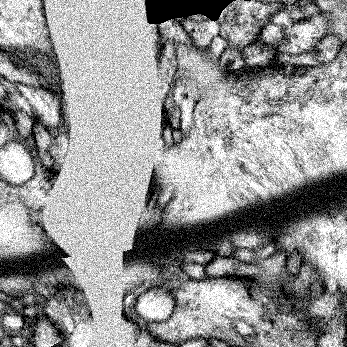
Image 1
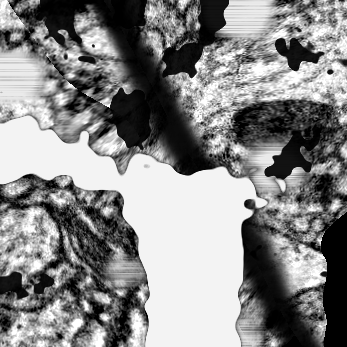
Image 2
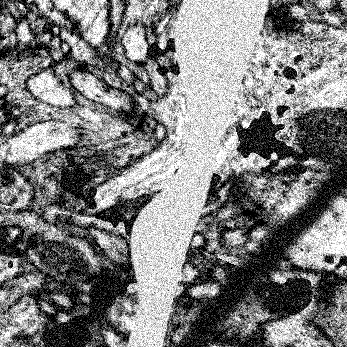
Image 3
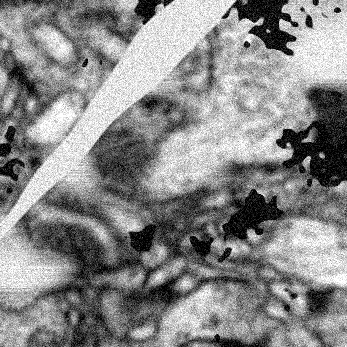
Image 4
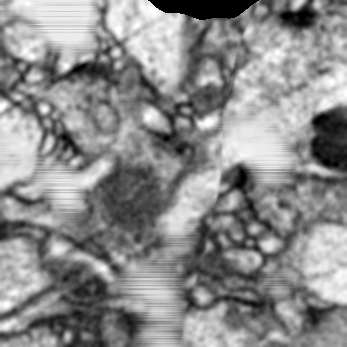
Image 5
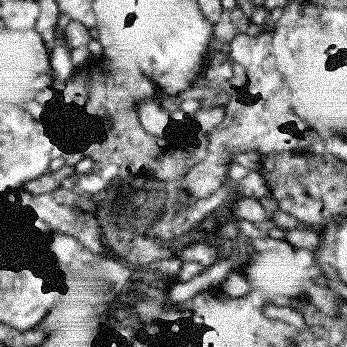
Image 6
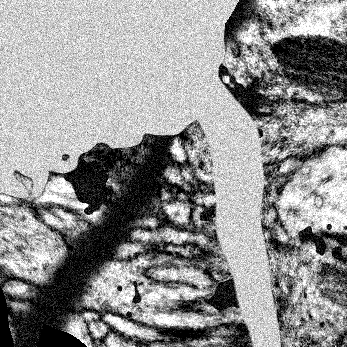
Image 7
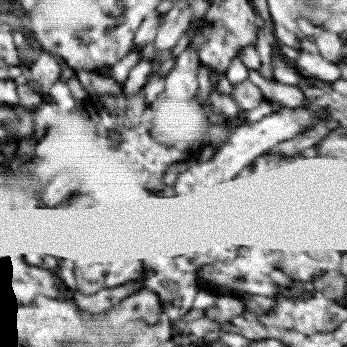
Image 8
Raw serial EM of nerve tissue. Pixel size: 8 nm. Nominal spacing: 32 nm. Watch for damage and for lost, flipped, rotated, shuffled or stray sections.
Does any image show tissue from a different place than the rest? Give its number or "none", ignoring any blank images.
8

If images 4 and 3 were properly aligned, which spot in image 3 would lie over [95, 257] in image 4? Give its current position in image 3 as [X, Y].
[87, 269]

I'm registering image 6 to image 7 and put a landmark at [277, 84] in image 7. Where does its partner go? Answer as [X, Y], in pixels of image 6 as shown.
[321, 132]

